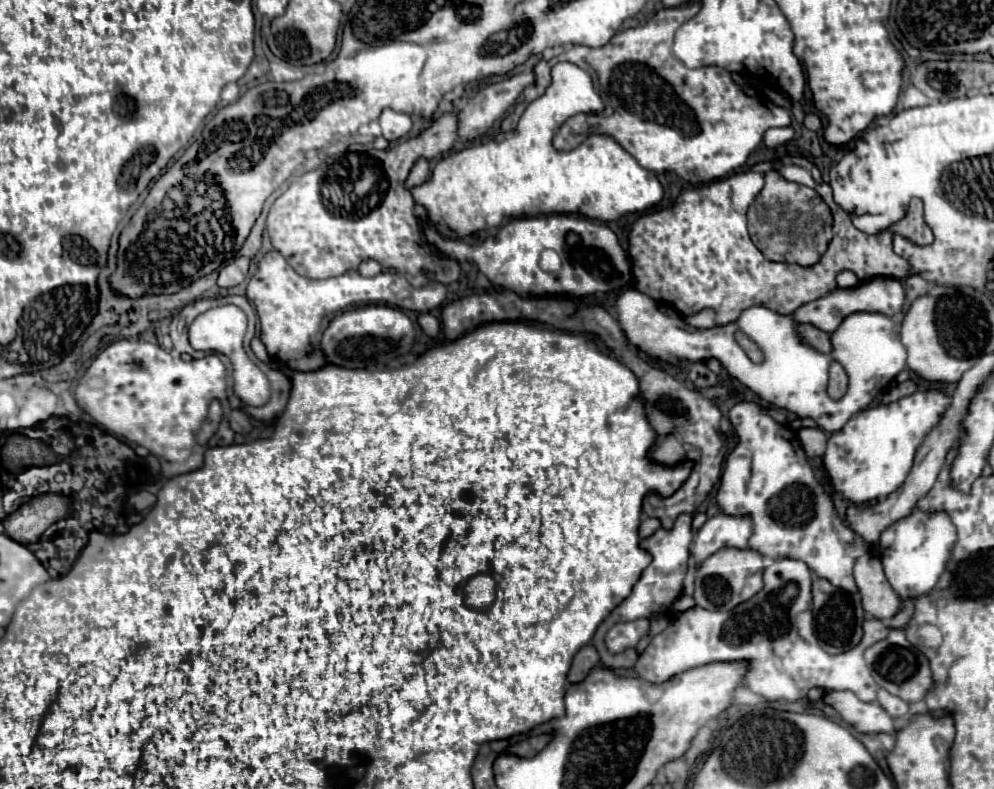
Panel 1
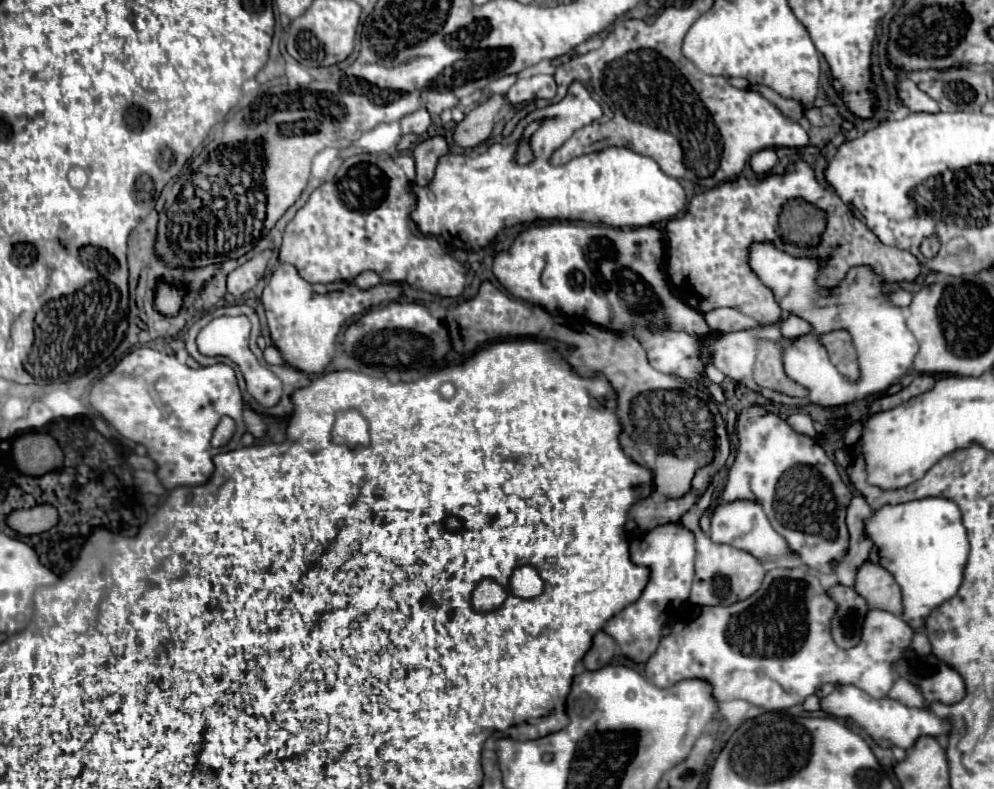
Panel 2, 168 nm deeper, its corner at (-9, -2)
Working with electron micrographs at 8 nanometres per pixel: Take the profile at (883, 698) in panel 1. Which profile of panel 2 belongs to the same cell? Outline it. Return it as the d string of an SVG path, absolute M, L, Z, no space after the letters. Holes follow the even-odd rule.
M897 680L891 688L891 692L887 694L887 698L897 700L897 702L911 706L911 708L925 708L923 694L919 692L919 688L915 688L915 684L909 684L907 680Z

